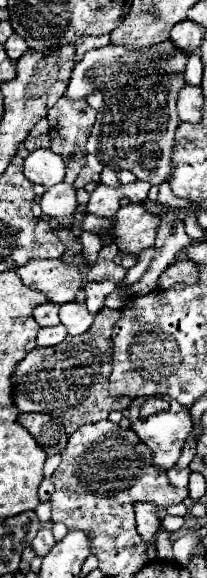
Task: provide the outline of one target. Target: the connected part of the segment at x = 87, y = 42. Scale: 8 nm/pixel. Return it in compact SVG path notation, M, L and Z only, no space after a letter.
M82 36L78 42L76 42L76 48L80 52L86 52L86 50L92 50L92 48L100 48L100 46L106 46L110 42L110 36Z

